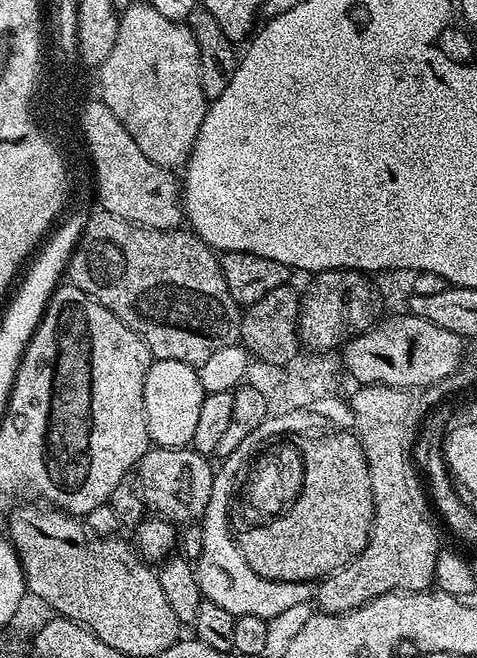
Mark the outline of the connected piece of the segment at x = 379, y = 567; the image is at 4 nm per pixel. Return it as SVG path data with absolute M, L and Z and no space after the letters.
M369 384L355 390L357 392L350 396L352 419L370 470L374 518L366 550L339 572L323 577L315 589L315 607L330 616L361 608L382 594L429 591L442 551L442 528L413 460L412 448L422 423L421 417L416 417L415 410L408 405L413 393L385 384Z

